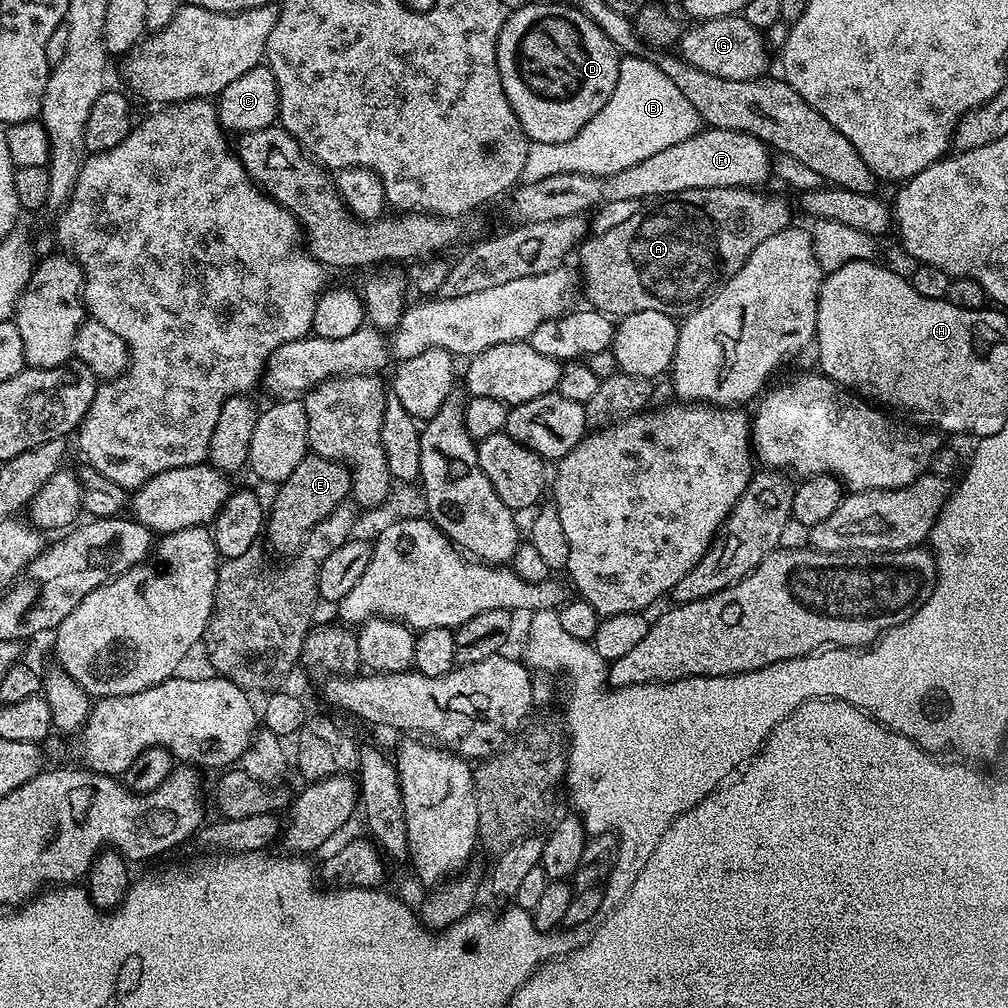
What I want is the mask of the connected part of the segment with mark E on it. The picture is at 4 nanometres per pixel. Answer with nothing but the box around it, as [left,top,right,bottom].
[265,454,352,556]

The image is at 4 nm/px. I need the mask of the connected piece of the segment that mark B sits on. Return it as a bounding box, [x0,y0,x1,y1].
[523,55,701,184]

